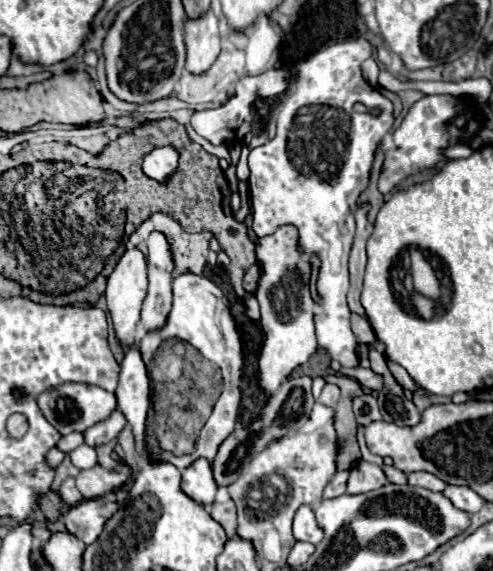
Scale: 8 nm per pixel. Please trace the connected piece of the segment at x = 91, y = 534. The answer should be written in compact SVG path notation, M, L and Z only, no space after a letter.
M93 498L79 502L77 506L71 506L69 512L61 514L61 522L67 526L71 534L75 534L83 544L89 546L99 538L105 522L117 512L117 508L119 504Z

